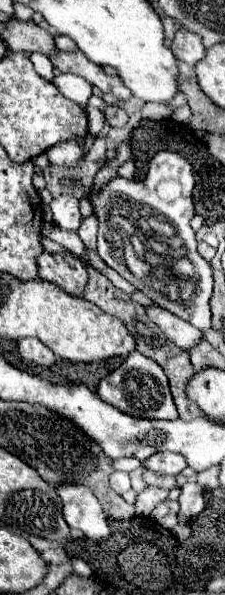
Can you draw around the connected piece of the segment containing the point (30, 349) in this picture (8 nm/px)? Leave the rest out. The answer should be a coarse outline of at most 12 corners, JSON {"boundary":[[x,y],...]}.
{"boundary":[[18,339],[22,359],[50,367],[54,353],[38,339]]}

